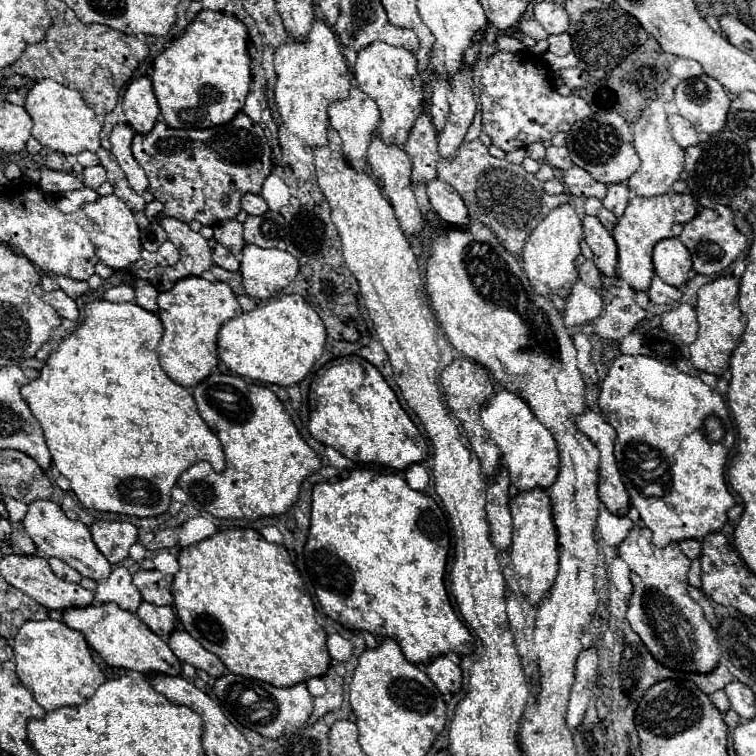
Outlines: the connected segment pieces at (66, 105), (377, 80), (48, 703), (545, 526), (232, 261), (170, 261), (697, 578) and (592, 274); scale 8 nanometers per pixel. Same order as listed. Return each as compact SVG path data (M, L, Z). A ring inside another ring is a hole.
M43 79L35 83L35 87L27 93L25 107L29 115L33 117L33 137L49 147L55 153L61 155L79 155L81 151L99 151L99 135L101 135L101 123L97 121L95 113L89 109L89 105L83 101L83 97L53 79Z
M373 41L371 45L359 51L353 71L355 71L357 87L367 95L371 95L379 105L377 131L381 139L385 143L401 145L415 117L421 113L421 77L417 71L415 55L399 45Z
M53 619L25 621L15 639L11 641L11 647L15 651L17 677L45 711L55 711L57 707L83 705L105 681L103 673L89 657L83 635L67 627L65 623Z
M531 487L525 491L517 491L511 497L511 515L513 515L513 543L511 543L511 557L515 569L521 573L521 589L533 601L539 603L545 591L551 587L557 569L559 569L559 539L557 529L553 525L551 513L551 499L545 487Z
M221 245L213 251L213 261L217 267L223 267L227 271L239 271L239 257L235 257L229 249Z
M165 241L157 251L157 265L175 265L181 259L181 253L171 241Z
M693 559L693 561L691 561L691 569L689 569L689 573L687 573L687 581L689 581L693 587L701 589L701 561L699 561L699 559Z
M587 259L581 267L579 267L579 277L583 279L585 285L589 287L597 287L601 283L601 273L597 271L597 267L593 265L591 259Z

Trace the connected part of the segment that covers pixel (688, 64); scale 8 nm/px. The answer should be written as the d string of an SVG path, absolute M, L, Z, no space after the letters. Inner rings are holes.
M675 59L669 73L671 73L671 77L681 81L681 79L689 79L693 75L701 75L701 65L691 59Z

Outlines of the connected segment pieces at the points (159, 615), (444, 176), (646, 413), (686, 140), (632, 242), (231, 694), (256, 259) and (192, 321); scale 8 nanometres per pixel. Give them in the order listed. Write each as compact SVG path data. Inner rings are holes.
M141 603L137 615L153 633L157 633L163 639L167 639L177 629L177 617L173 613L173 607L157 607L151 603Z
M479 139L463 143L453 157L441 159L437 177L449 183L459 193L467 207L467 215L491 227L497 233L497 239L515 255L523 251L523 243L529 233L553 207L571 203L569 193L561 193L555 197L547 195L543 183L535 175L527 173L521 165L493 157Z
M619 355L613 359L601 383L597 403L607 423L617 429L615 459L633 507L639 511L643 523L653 531L653 545L665 547L669 541L683 537L703 539L707 533L720 531L728 521L727 511L736 503L723 480L724 475L721 475L728 461L727 451L735 441L735 427L731 425L723 397L699 377L685 375L677 367L661 363L655 357ZM653 483L661 487L661 493L641 495L641 487Z
M671 115L669 117L669 125L671 125L671 135L675 137L675 141L683 147L689 147L689 145L697 145L699 143L699 137L697 137L697 131L695 127L681 115Z
M661 193L655 197L643 197L633 195L625 215L619 219L619 223L613 229L613 237L619 245L619 275L635 289L647 289L651 283L651 277L655 275L653 263L651 263L651 251L659 239L665 237L679 237L683 223L689 219L695 219L699 215L697 199L691 193Z
M225 673L217 679L213 693L239 725L257 731L269 739L279 739L293 729L303 727L313 713L313 699L303 683L293 687L275 687L259 679L245 679L235 673Z
M245 245L241 251L241 275L245 289L255 299L271 299L285 291L297 277L297 259L281 249L263 249L257 245Z
M189 277L177 283L171 291L161 293L159 307L161 321L165 325L165 337L159 347L161 369L177 385L193 387L203 381L219 363L219 331L227 321L243 313L241 305L237 303L237 297L227 283L207 281L203 277Z

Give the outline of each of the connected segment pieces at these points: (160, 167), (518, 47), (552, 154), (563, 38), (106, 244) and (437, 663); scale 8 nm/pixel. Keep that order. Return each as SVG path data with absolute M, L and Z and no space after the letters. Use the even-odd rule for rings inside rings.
M243 113L221 127L209 129L171 129L157 121L147 135L133 137L131 151L135 155L147 153L155 163L147 175L147 191L163 203L157 223L163 217L175 217L185 223L199 219L203 225L233 219L241 211L241 197L245 193L259 195L263 181L273 171L271 149L261 125ZM221 197L227 197L229 203L223 205Z
M513 35L499 36L497 38L497 45L501 51L509 51L510 53L518 53L519 51L527 51L528 49L521 39L517 39Z
M549 145L547 147L547 163L553 165L553 167L559 167L559 169L569 169L573 163L571 163L571 157L569 157L569 151L565 147L557 147L557 145Z
M567 33L563 35L551 35L549 37L549 51L555 55L567 55L571 49L571 39Z
M115 195L101 197L99 201L85 205L83 213L85 213L87 223L89 223L89 237L97 245L97 255L107 267L121 271L121 269L127 269L129 265L133 265L141 259L143 245L141 245L139 227L133 221L133 211L119 197L115 197Z
M439 657L431 661L427 665L427 673L441 693L457 693L463 689L463 671L447 657Z

